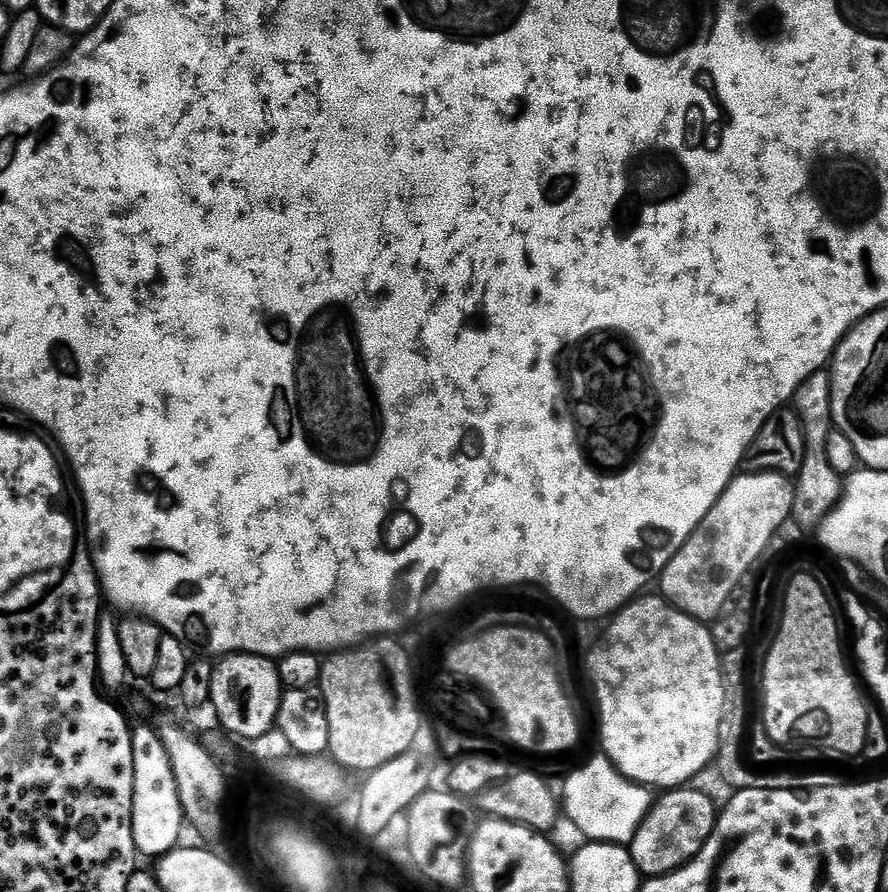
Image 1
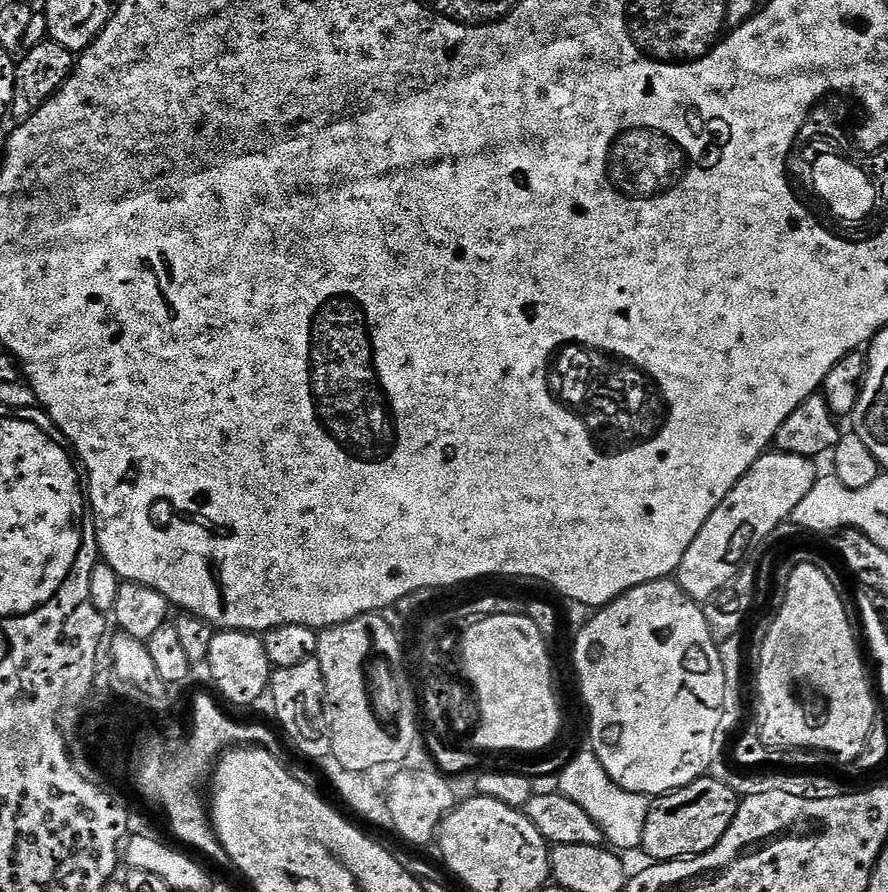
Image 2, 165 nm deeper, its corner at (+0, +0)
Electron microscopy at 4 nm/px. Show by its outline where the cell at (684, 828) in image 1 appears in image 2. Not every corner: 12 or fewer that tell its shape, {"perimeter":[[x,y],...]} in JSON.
{"perimeter":[[711,774],[648,805],[652,862],[708,852],[741,797]]}

